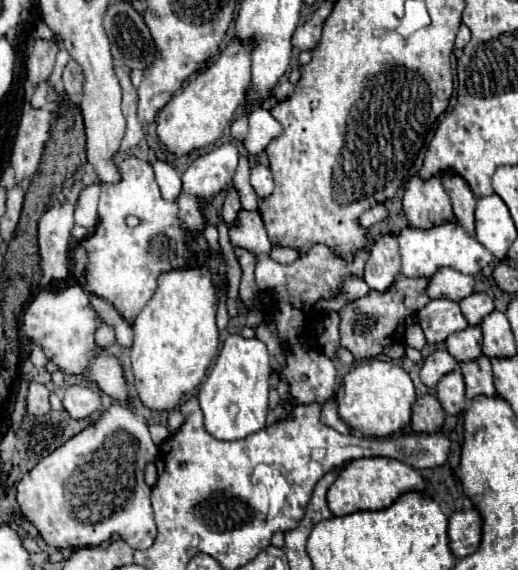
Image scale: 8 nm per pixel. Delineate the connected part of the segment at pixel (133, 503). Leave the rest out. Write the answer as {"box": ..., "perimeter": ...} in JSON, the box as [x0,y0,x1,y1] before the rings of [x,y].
{"box":[17,405,157,549],"perimeter":[[[109,405],[99,419],[89,423],[77,437],[71,437],[45,459],[41,459],[17,485],[17,501],[25,517],[37,525],[43,541],[57,549],[81,549],[101,545],[111,535],[123,537],[133,549],[149,549],[157,535],[153,509],[149,501],[151,489],[143,481],[143,467],[155,461],[157,445],[151,441],[145,419],[137,417],[125,405]]]}

